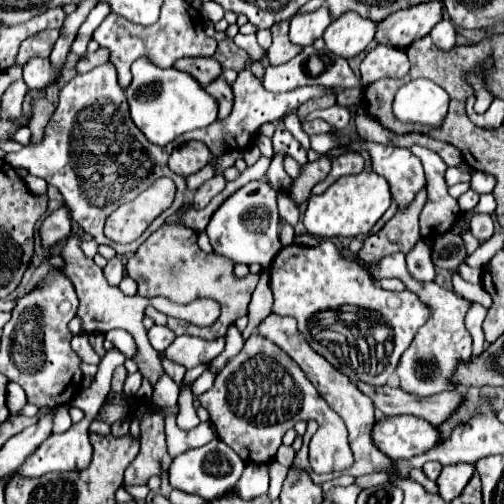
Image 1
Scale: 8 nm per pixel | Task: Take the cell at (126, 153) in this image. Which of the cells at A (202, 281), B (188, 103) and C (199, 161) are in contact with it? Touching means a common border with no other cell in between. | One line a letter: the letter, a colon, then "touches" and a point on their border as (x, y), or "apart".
A: touches (146, 239)
B: touches (138, 127)
C: touches (170, 169)

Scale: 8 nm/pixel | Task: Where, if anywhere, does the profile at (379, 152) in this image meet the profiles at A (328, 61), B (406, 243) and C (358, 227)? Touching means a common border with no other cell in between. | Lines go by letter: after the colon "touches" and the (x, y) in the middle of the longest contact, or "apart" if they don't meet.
A: apart
B: touches (411, 200)
C: touches (385, 179)

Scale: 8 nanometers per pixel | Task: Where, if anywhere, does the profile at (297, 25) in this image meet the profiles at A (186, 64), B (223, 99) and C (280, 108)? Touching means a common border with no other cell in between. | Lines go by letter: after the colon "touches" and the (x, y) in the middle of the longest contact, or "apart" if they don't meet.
A: apart
B: apart
C: apart

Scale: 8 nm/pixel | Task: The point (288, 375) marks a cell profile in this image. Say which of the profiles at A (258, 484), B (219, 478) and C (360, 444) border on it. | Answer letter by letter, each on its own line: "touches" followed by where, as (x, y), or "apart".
A: touches (258, 461)
B: touches (232, 448)
C: touches (316, 390)

